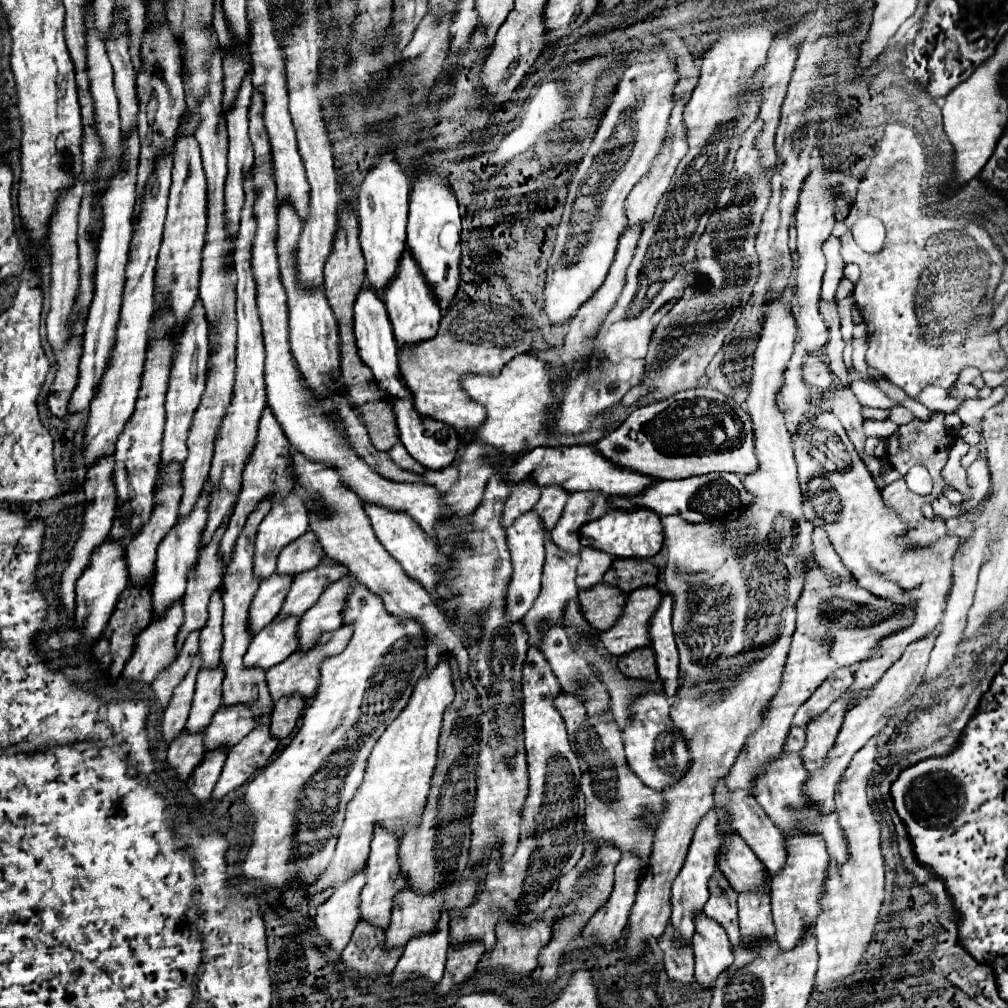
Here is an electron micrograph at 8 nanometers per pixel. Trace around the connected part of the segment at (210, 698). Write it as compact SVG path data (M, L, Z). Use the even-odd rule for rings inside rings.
M222 666L204 668L198 674L196 694L194 694L190 718L186 722L188 732L200 732L210 724L212 716L216 714L216 710L222 704L222 692L220 692L222 680L224 680L224 668Z

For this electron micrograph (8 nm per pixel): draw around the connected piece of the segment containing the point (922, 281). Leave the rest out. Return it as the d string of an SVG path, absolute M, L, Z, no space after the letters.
M888 125L880 150L864 172L856 200L844 220L850 228L862 216L878 216L886 226L884 248L878 254L868 254L858 248L850 232L846 232L840 240L844 262L860 266L860 282L854 288L854 300L868 326L866 362L892 384L900 386L908 396L916 398L928 384L950 388L964 366L976 366L980 370L1006 368L1006 356L998 344L998 334L984 334L988 322L992 320L992 298L1004 272L1004 258L982 226L970 220L944 218L940 214L928 216L918 208L928 170L920 166L920 158L928 156L924 152L912 152L914 144L920 142L900 140L897 136L897 126Z

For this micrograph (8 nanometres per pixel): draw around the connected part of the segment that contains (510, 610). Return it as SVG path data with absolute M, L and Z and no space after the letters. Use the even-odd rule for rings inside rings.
M534 510L520 516L510 528L506 528L506 542L508 542L508 552L512 556L512 568L514 568L512 580L506 592L506 618L508 622L520 622L524 614L532 608L536 596L540 594L540 576L542 576L542 564L544 564L546 534Z

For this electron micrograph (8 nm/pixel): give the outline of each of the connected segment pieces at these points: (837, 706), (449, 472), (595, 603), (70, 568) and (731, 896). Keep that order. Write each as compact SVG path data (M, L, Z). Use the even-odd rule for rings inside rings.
M848 698L834 700L828 710L824 710L820 716L812 718L806 726L806 746L800 752L800 758L804 762L804 768L808 772L820 768L824 764L828 750L832 748L832 742L836 740L840 732L840 724L848 712L850 704Z
M448 466L448 468L442 468L442 470L426 470L424 472L424 484L432 484L442 494L448 492L456 480L458 480L456 466Z
M600 582L588 590L580 590L578 604L592 628L604 632L620 618L622 608L626 604L626 596L618 588Z
M114 456L96 460L88 470L88 478L86 478L86 486L84 486L84 492L86 492L84 528L80 532L80 538L74 542L74 548L72 548L72 554L66 562L66 570L62 574L62 584L60 584L62 602L64 602L64 606L70 614L74 614L74 606L76 606L74 604L74 600L76 600L74 582L78 580L80 572L84 572L84 568L88 566L88 560L90 560L90 554L94 552L94 548L98 544L102 544L102 540L106 540L106 536L112 528L112 520L114 520L114 514L116 514L116 486L112 484L112 474L114 474Z
M714 870L714 874L708 880L710 898L704 906L704 914L712 920L716 920L728 934L732 944L740 942L740 928L738 928L738 910L736 910L736 892L730 888L730 884L724 880L724 874L720 870Z

